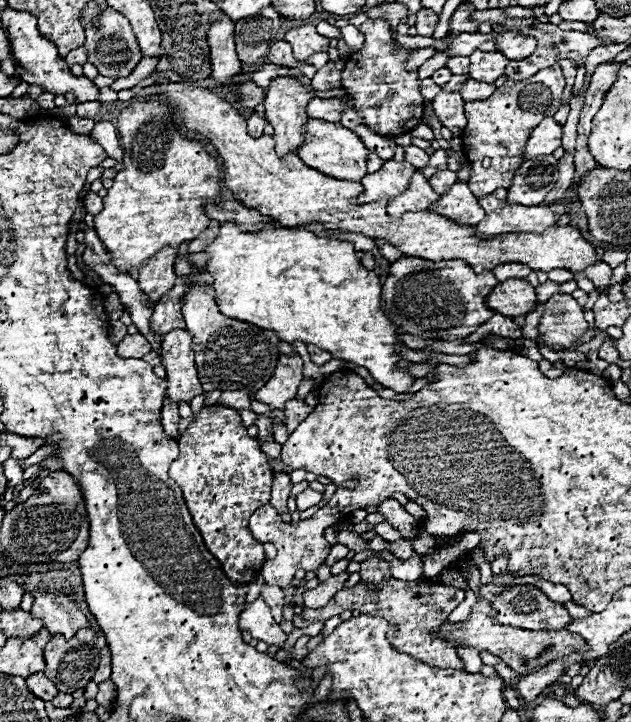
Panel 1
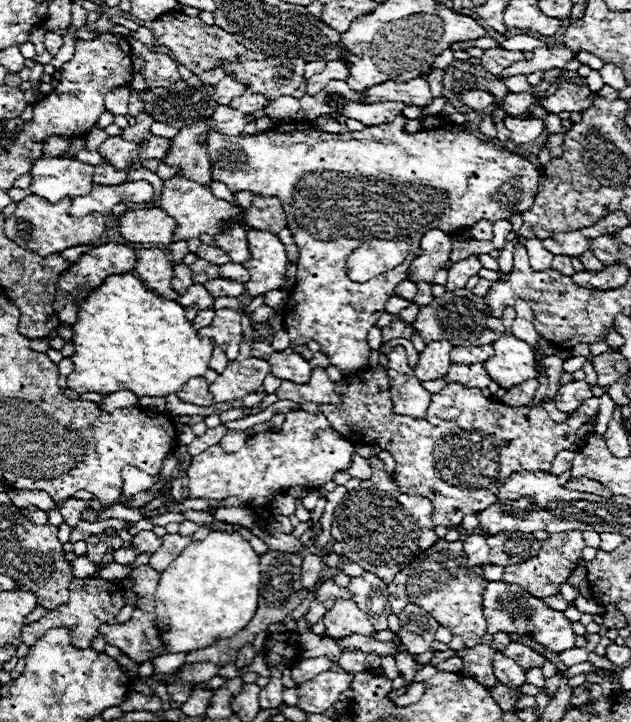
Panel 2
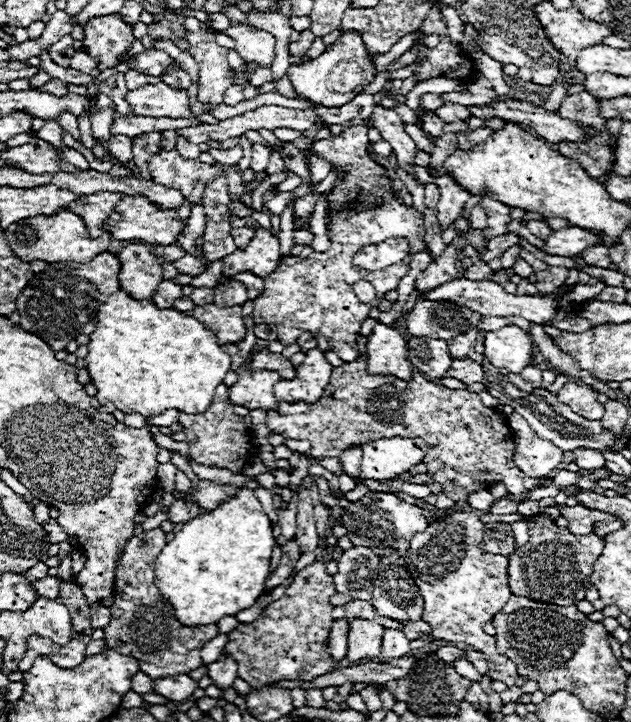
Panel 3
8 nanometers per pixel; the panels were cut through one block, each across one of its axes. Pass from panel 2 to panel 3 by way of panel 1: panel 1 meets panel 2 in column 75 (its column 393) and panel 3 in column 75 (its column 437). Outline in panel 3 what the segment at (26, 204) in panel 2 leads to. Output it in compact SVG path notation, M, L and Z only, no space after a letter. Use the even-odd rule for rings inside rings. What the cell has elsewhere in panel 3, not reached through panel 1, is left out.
M62 210L54 216L34 216L24 218L6 228L6 238L10 248L16 252L16 256L24 262L32 260L44 260L48 264L52 262L88 262L100 252L106 252L112 236L102 234L100 238L90 238L88 228L84 220L68 210Z

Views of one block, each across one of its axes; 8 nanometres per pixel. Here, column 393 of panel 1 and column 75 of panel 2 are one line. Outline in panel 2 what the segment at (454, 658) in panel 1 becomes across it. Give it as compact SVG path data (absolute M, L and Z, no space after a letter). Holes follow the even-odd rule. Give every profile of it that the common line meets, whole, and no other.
M92 576L92 578L76 578L70 584L70 600L66 606L60 606L56 612L48 612L44 618L40 618L34 624L28 624L22 628L22 644L32 646L42 634L44 630L50 628L60 628L60 626L70 626L70 636L72 636L72 644L76 648L88 648L90 642L94 640L100 624L114 620L114 616L128 604L128 600L122 596L122 586L118 582L112 580L104 580L100 576Z

